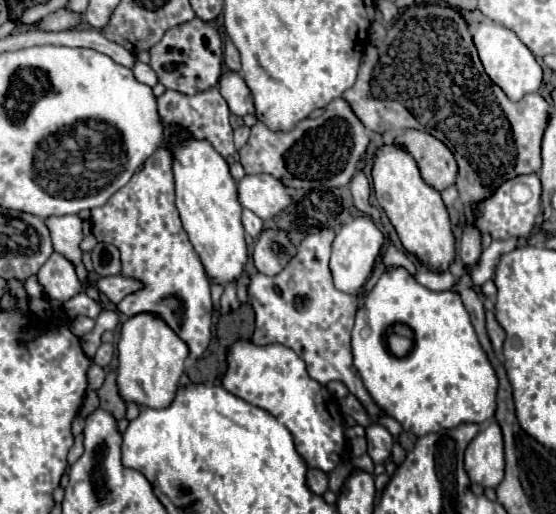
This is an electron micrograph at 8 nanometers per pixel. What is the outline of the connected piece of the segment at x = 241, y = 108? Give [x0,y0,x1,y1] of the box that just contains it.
[219,71,255,117]

